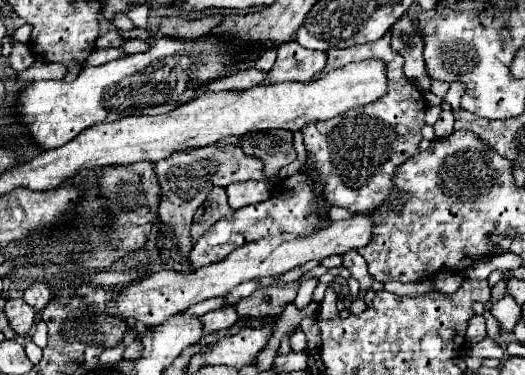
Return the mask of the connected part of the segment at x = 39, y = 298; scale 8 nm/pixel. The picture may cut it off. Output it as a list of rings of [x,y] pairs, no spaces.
[[[36,282],[36,284],[32,284],[26,292],[24,292],[24,296],[22,296],[32,308],[34,308],[34,312],[36,314],[42,314],[42,310],[46,308],[46,304],[50,302],[50,298],[52,298],[52,294],[50,294],[50,288],[46,286],[46,284],[40,284],[40,282]]]

